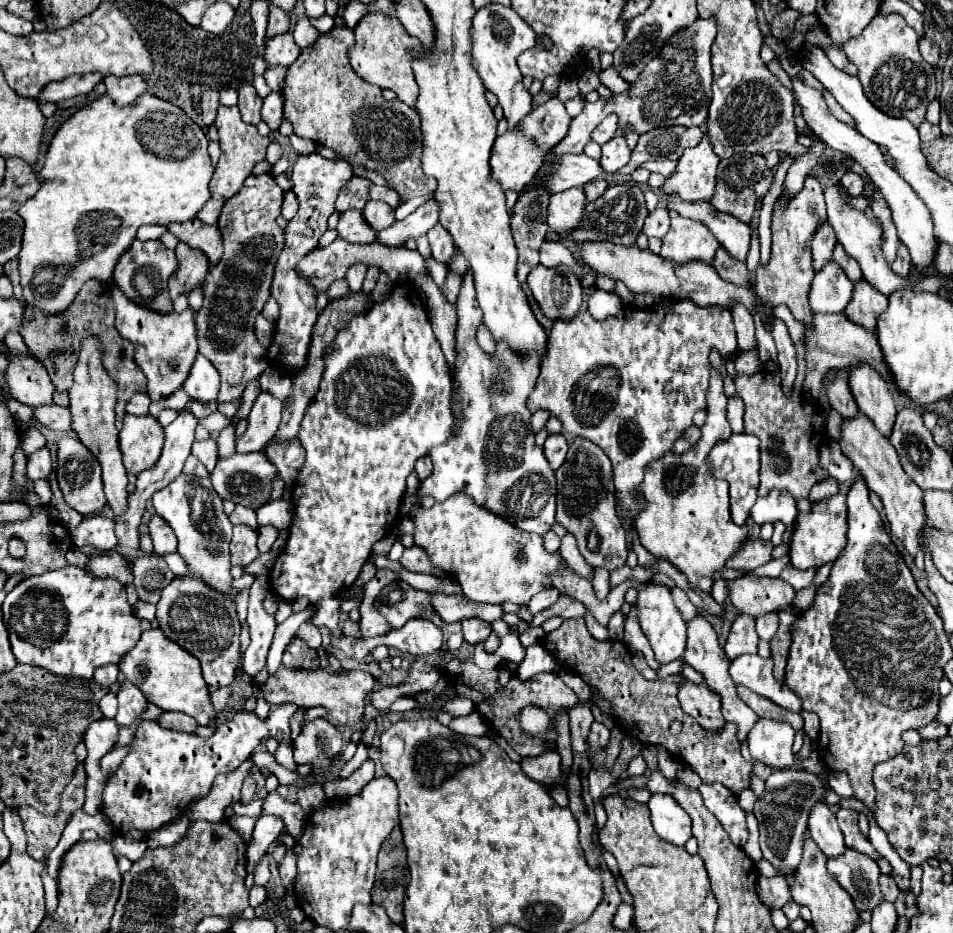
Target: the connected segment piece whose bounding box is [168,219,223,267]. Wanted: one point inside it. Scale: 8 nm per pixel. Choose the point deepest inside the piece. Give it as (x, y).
(207, 238)

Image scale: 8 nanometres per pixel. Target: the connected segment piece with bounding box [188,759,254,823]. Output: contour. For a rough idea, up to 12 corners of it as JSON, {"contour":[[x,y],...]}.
{"contour":[[254,761],[218,775],[212,791],[192,805],[190,821],[220,823],[240,801],[240,787]]}

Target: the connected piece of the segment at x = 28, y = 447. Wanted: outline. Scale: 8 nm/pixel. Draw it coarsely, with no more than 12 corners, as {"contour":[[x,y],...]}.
{"contour":[[28,429],[24,439],[26,455],[46,447],[38,429]]}

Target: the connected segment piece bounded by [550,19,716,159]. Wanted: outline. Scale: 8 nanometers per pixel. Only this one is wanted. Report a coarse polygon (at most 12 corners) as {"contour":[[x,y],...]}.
{"contour":[[714,19],[666,41],[624,95],[584,101],[552,159],[618,113],[636,133],[702,127]]}

